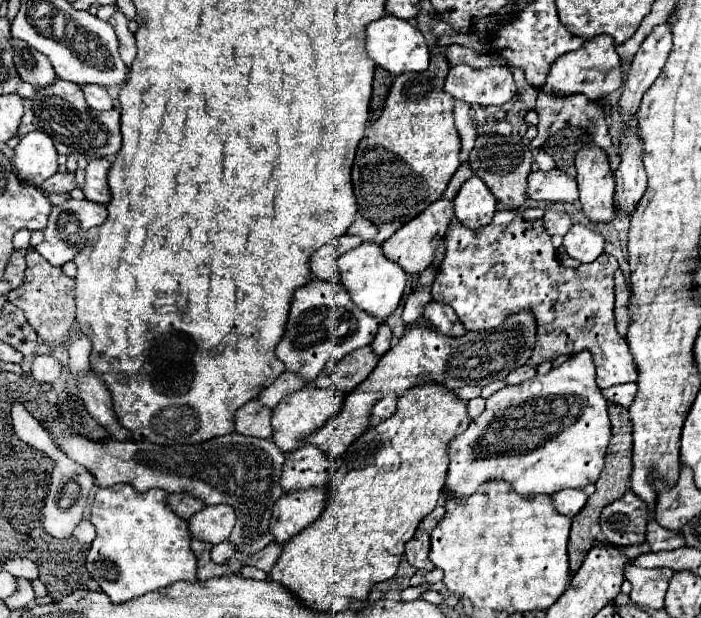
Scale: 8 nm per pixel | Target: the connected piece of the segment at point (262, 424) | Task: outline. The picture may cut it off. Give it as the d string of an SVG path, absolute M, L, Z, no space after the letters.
M254 399L236 411L236 433L270 439L274 435L270 419L272 419L272 409Z

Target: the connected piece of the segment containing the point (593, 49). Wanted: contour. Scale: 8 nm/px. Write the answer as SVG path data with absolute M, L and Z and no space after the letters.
M598 35L594 39L588 39L580 49L566 53L564 57L558 57L556 63L552 65L548 79L542 87L544 93L552 93L552 95L574 95L574 93L582 93L586 95L590 101L608 97L612 91L620 89L624 77L622 77L622 63L620 57L614 49L614 39L608 35Z

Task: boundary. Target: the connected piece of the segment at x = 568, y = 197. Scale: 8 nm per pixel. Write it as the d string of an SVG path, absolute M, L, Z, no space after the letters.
M534 171L528 177L528 197L536 201L564 201L572 203L578 199L578 185L564 171Z

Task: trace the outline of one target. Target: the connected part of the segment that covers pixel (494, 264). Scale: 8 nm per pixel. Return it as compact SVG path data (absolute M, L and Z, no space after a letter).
M498 211L490 225L480 229L468 229L454 221L446 231L446 251L440 263L432 297L450 305L462 325L468 331L494 329L508 315L518 313L520 309L532 309L538 323L538 343L532 351L528 365L538 367L544 361L554 361L560 355L576 355L582 349L592 353L596 367L596 383L600 389L614 387L622 383L636 381L636 367L632 361L632 353L628 349L626 339L616 333L614 323L614 273L618 269L618 261L612 255L600 255L596 261L588 265L580 265L578 269L566 269L556 261L554 245L550 235L546 233L542 221L526 221L516 211Z

